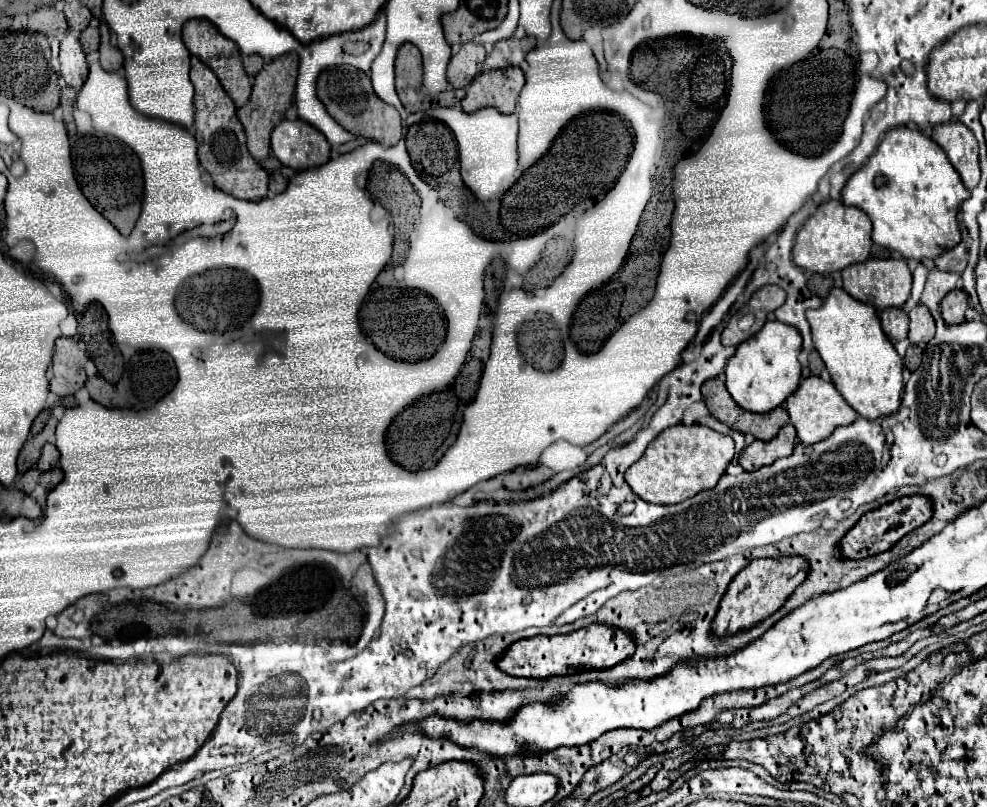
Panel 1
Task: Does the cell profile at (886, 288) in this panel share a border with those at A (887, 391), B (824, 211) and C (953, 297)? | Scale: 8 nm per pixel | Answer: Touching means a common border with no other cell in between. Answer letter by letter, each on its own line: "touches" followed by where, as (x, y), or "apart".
A: touches (860, 301)
B: touches (854, 263)
C: apart

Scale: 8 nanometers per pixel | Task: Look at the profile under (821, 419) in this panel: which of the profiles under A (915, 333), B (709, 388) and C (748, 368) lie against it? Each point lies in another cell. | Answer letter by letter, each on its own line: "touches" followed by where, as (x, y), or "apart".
A: apart
B: touches (788, 415)
C: touches (796, 390)

